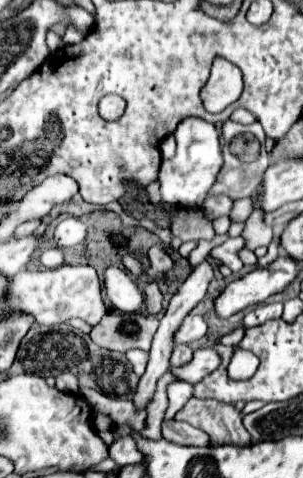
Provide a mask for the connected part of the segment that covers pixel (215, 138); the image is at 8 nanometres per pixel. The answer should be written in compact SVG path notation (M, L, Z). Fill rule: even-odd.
M187 118L177 126L173 136L177 140L177 152L173 158L163 160L161 174L159 174L163 202L187 206L187 208L199 208L207 198L209 190L213 188L217 174L223 168L219 132L211 122L205 122L201 118Z

